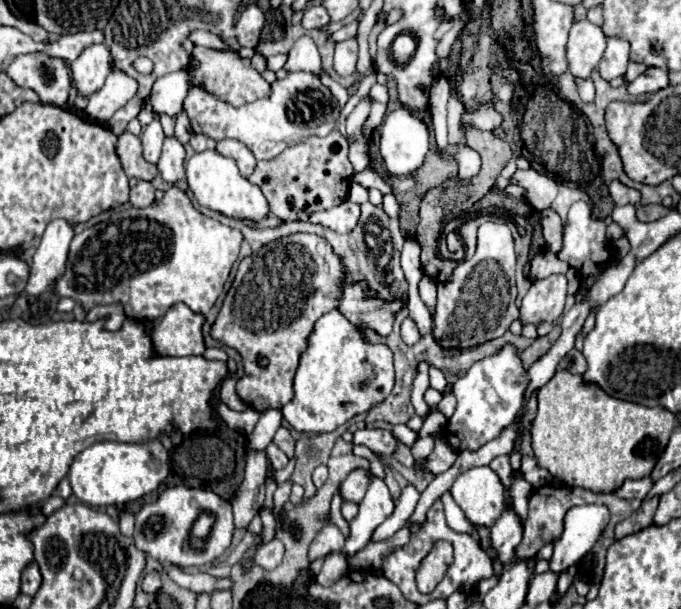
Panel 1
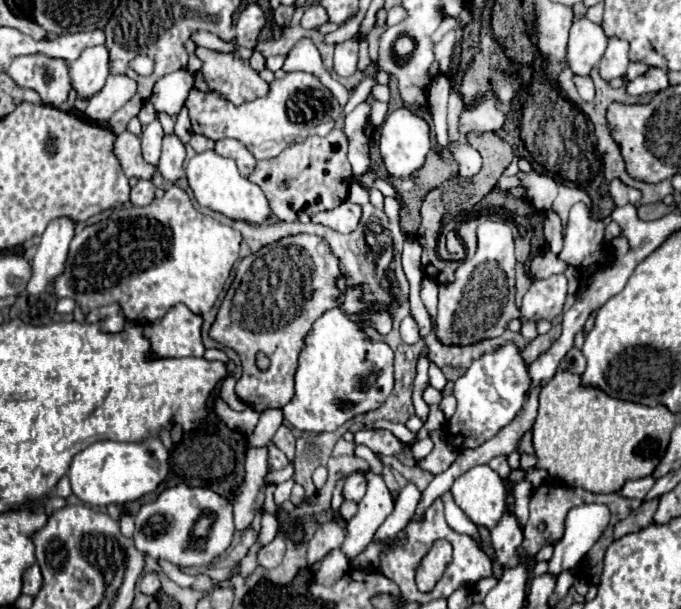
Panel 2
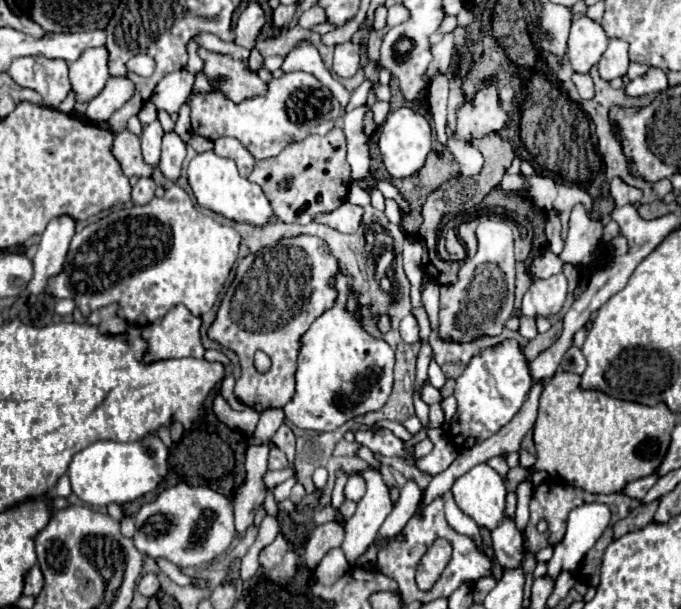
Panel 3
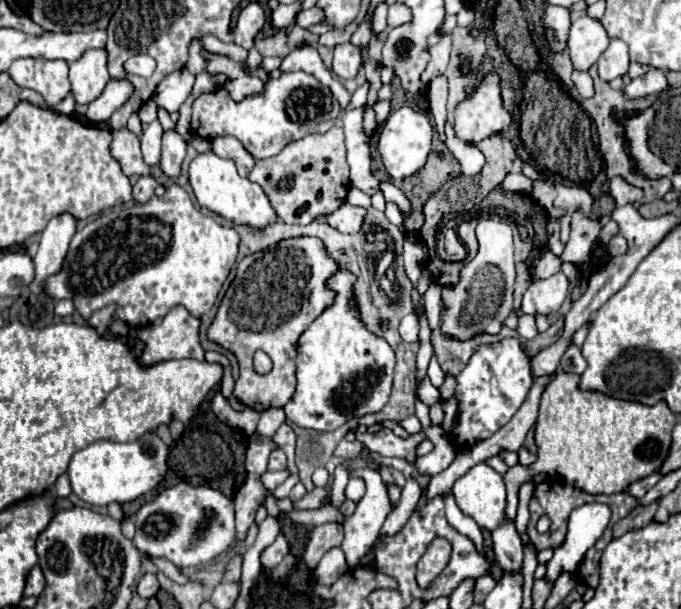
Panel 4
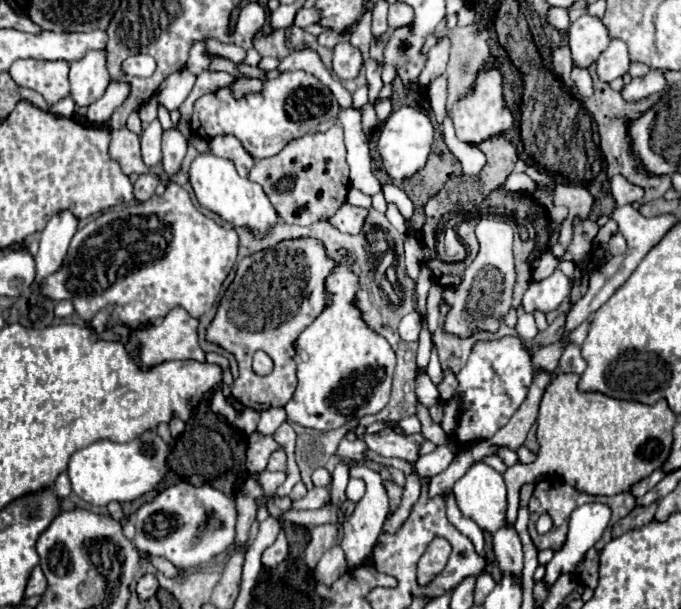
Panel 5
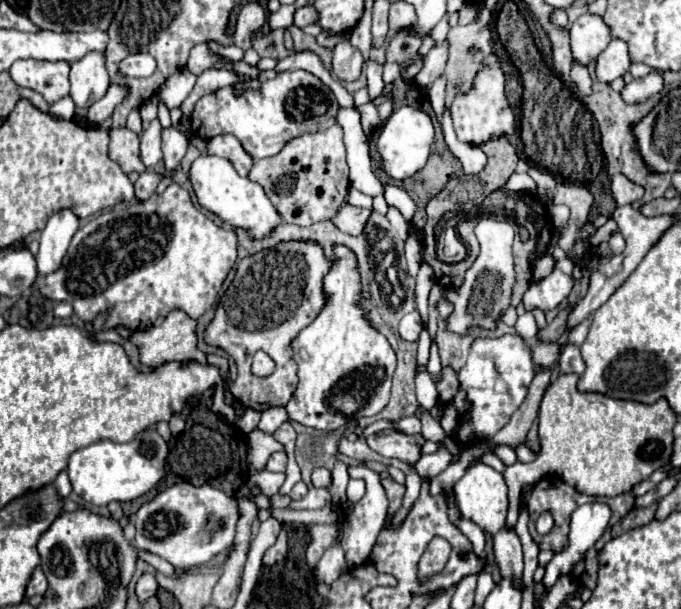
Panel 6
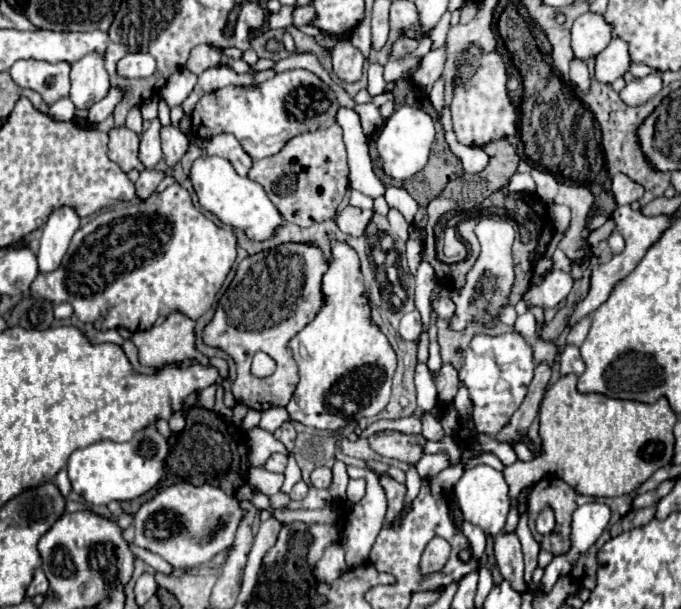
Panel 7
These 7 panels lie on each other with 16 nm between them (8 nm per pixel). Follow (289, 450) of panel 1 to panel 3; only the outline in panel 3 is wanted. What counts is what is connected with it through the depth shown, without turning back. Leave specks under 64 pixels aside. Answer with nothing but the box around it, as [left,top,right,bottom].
[272,424,296,466]

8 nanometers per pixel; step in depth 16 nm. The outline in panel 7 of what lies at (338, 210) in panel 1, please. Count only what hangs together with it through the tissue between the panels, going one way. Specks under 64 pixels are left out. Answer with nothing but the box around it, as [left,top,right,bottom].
[334,206,372,236]

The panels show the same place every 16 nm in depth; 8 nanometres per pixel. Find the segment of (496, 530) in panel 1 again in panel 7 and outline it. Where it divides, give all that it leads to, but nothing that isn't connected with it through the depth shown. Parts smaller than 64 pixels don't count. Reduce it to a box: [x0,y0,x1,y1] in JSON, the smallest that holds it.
[494,530,526,592]

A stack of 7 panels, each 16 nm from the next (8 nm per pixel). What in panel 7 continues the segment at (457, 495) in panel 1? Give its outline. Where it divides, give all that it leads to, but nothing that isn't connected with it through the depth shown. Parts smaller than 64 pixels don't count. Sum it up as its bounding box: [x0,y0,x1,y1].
[454,464,510,536]

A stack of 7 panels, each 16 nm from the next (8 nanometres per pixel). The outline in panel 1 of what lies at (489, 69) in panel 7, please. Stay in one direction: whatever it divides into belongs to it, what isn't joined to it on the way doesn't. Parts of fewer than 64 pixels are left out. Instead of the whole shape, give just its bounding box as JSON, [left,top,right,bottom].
[462,106,502,130]

